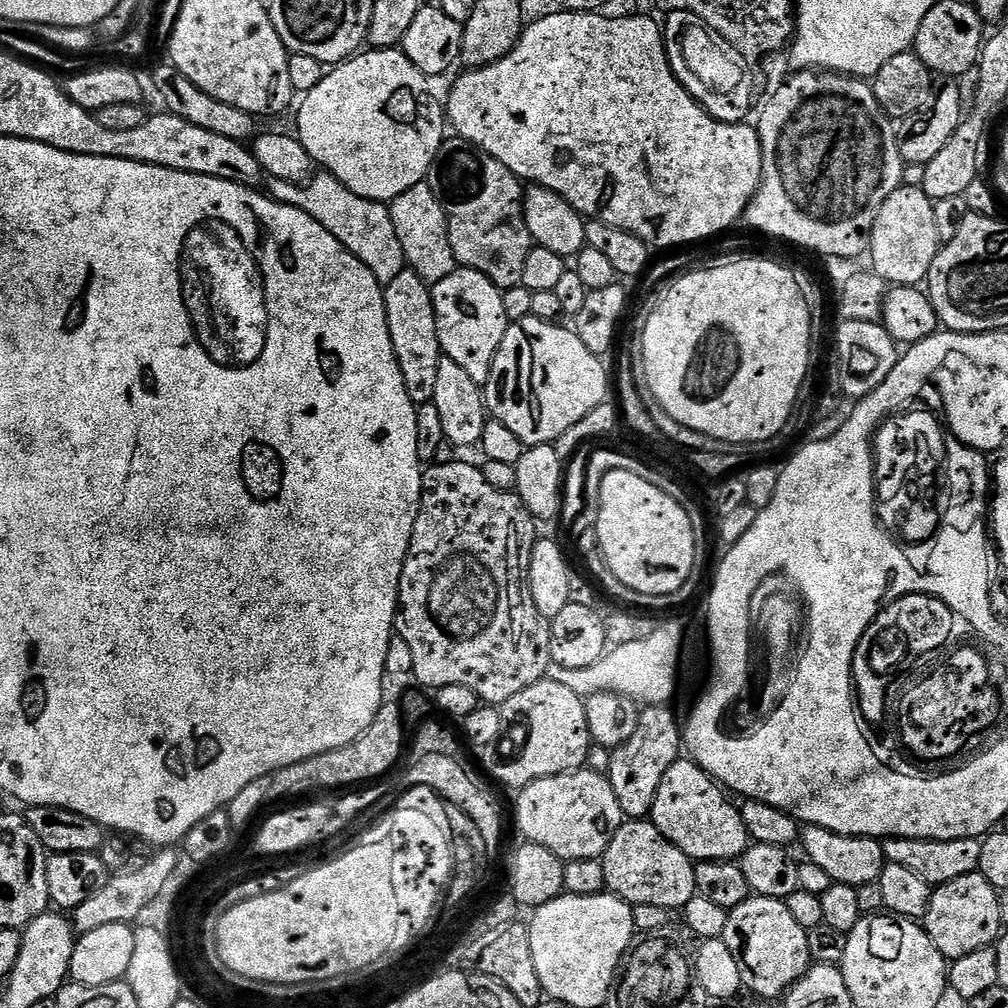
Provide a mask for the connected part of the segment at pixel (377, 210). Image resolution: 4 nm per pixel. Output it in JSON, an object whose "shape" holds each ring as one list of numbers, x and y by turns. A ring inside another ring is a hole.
{"shape":[[325,172,317,173,306,184,296,185,280,179,269,179,267,184,267,193,273,200,294,206,325,226,330,234,334,234,374,274,381,287,389,285,398,278,398,274,406,270,407,260,394,228,391,209,383,201,364,199]]}

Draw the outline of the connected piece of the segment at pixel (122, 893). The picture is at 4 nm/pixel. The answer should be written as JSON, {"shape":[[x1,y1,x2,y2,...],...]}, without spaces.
{"shape":[[160,850,153,860,145,862,140,869,134,868,123,873,113,875,106,887,98,892,82,906,73,909,72,921,73,929,79,934,84,935,91,930,98,930,99,926,112,924,135,923,140,916,140,911,146,904,153,902,157,894,162,891,165,881,174,873,174,866,182,863,180,856,175,856,175,851]]}

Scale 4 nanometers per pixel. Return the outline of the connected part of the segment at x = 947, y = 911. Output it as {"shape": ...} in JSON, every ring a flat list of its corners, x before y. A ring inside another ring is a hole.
{"shape":[[980,871,954,878,954,882,939,885,930,898,930,910,924,916,922,927,938,950,949,961,974,954,974,950,995,945,1002,932,998,918,1000,892]]}

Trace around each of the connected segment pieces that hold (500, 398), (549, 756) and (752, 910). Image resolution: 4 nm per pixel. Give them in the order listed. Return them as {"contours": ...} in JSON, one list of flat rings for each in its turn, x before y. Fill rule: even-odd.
{"contours":[[[534,315,511,321,502,338,502,346,498,346,488,383,482,388,491,419,514,430,514,434,518,434,518,438,526,446,552,444,610,396,610,372,609,369,608,372,604,369,605,361,586,350,571,327,559,328,560,326,556,322,539,320]],[[547,678,534,686,526,686,522,694,514,694,502,706,505,725,512,724,516,729,512,736,518,743,524,744,520,756,500,764,493,770,492,776,500,784,511,790,525,788,538,778,550,778,567,772,579,772,587,762,587,752,592,748,590,726,586,722,584,709,585,697,580,696,570,686,554,682]],[[748,897,742,906,731,909,722,939,730,946,730,954,738,958,738,970,742,970,742,982,747,991,764,1000,779,1001,808,973,814,961,810,954,808,929,798,926,791,916,787,903,774,898]]]}

